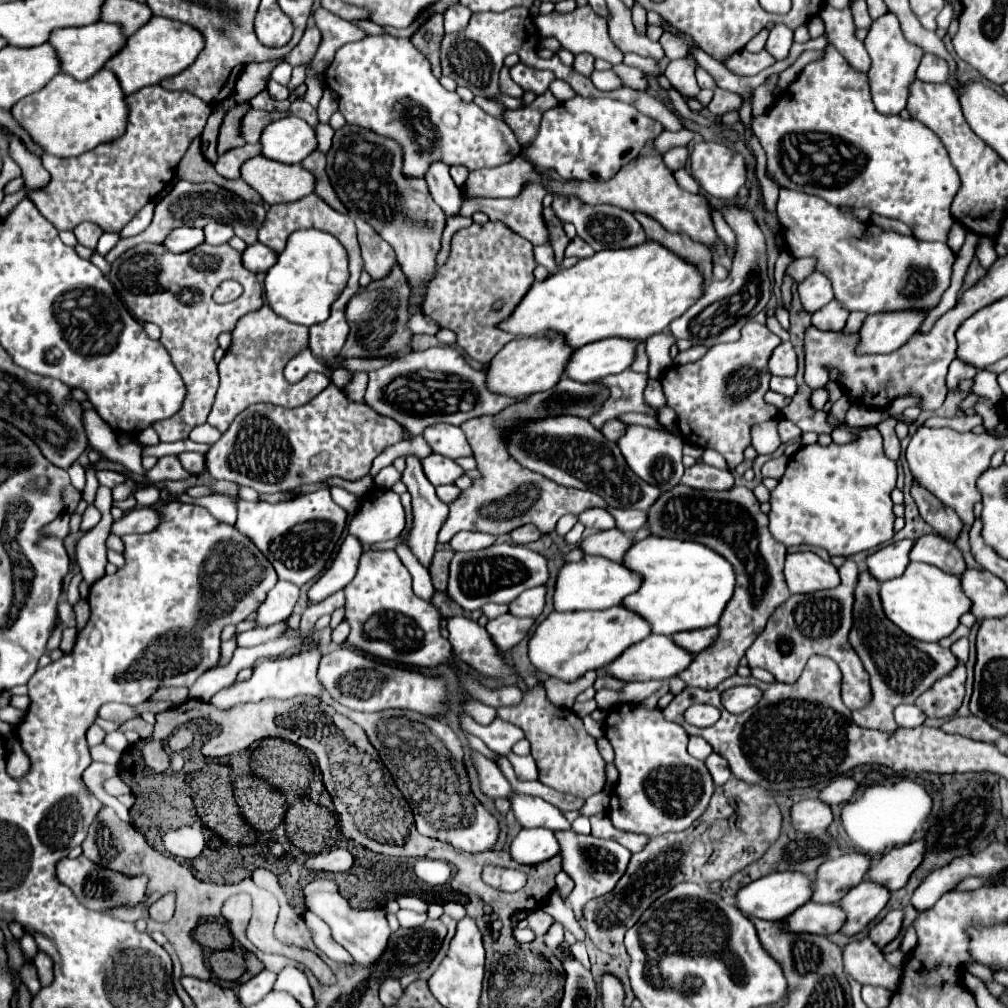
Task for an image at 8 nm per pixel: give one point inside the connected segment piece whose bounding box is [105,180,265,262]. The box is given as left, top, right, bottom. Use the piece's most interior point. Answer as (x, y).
(193, 205)

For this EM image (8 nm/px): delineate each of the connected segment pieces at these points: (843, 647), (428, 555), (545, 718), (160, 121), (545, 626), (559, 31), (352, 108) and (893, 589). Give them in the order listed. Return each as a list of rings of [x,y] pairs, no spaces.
[[[847,558],[845,564],[839,568],[841,584],[831,590],[819,590],[813,594],[795,594],[791,596],[783,606],[779,606],[763,632],[755,638],[755,642],[749,646],[745,658],[749,662],[749,668],[763,668],[771,672],[777,682],[793,684],[801,670],[805,668],[805,662],[813,654],[829,656],[837,662],[841,668],[843,680],[841,680],[841,698],[849,710],[859,710],[871,702],[871,684],[869,674],[863,668],[861,658],[851,650],[851,644],[847,644],[847,634],[853,626],[853,602],[855,602],[855,586],[859,580],[859,566]]]
[[[407,456],[407,468],[403,472],[403,484],[407,486],[407,490],[411,492],[413,496],[413,522],[411,522],[411,530],[403,536],[403,538],[395,538],[391,542],[385,542],[385,544],[379,544],[379,546],[371,546],[373,550],[393,550],[397,548],[397,544],[405,542],[405,546],[415,554],[415,558],[425,566],[425,568],[431,568],[431,560],[433,560],[433,554],[435,554],[435,544],[437,544],[437,532],[439,528],[443,526],[445,518],[447,518],[447,504],[441,502],[435,494],[435,486],[427,480],[427,476],[423,474],[423,468],[421,468],[421,462],[419,458],[415,456]]]
[[[543,682],[527,688],[519,704],[497,708],[497,718],[519,726],[525,738],[531,742],[531,756],[535,758],[539,768],[539,782],[557,792],[571,794],[583,800],[603,790],[605,760],[597,750],[595,738],[585,732],[583,720],[573,710],[559,708],[547,698]]]
[[[159,84],[129,94],[125,102],[129,116],[127,130],[121,138],[115,138],[115,142],[105,142],[103,146],[97,146],[95,150],[81,154],[79,158],[55,158],[47,154],[41,158],[41,164],[51,174],[51,180],[39,190],[27,190],[27,198],[41,210],[47,220],[53,222],[57,230],[73,230],[79,222],[89,220],[99,224],[103,230],[119,232],[147,202],[151,202],[161,190],[167,188],[167,184],[171,184],[177,164],[187,152],[187,146],[195,136],[203,132],[205,122],[211,114],[211,106],[207,102],[195,98],[189,92],[167,92]]]
[[[613,606],[601,612],[551,612],[529,640],[531,664],[563,682],[573,682],[589,670],[597,670],[615,660],[627,646],[641,642],[651,634],[651,626],[631,610]]]
[[[577,6],[573,12],[569,14],[557,14],[557,12],[551,12],[551,14],[545,14],[545,16],[537,16],[533,18],[533,22],[537,24],[537,30],[541,36],[553,36],[561,42],[561,46],[573,54],[579,54],[579,52],[589,52],[593,54],[595,58],[603,58],[611,64],[619,64],[623,54],[621,50],[615,46],[615,42],[611,40],[609,32],[607,32],[607,20],[605,18],[599,18],[599,14],[595,14],[591,10],[591,6]]]
[[[385,32],[341,46],[325,70],[325,84],[337,94],[339,112],[349,124],[371,128],[403,146],[403,172],[407,176],[421,178],[435,160],[447,166],[467,166],[469,170],[493,168],[513,160],[521,150],[505,122],[485,114],[473,102],[461,102],[457,92],[447,92],[411,40]]]
[[[911,562],[901,576],[885,580],[879,596],[887,618],[905,634],[911,634],[911,638],[925,642],[939,642],[941,638],[949,636],[959,626],[959,618],[971,608],[971,602],[963,594],[957,576],[921,562]]]

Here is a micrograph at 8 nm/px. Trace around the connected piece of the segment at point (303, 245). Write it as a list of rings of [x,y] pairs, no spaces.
[[[315,228],[297,230],[289,236],[285,250],[279,254],[275,266],[271,266],[265,276],[265,300],[271,310],[275,310],[275,314],[287,318],[289,322],[319,324],[329,318],[331,304],[339,298],[347,280],[347,252],[337,242],[337,238]]]

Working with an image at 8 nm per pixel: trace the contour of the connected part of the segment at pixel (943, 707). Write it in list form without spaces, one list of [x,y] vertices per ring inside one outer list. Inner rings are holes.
[[[959,664],[951,674],[945,674],[927,694],[921,694],[915,702],[927,718],[947,718],[955,716],[965,694],[965,666]]]

